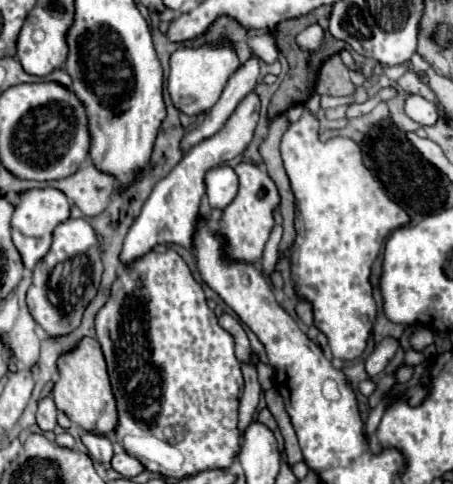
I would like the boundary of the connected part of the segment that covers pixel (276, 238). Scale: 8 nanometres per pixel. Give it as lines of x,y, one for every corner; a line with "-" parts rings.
276,210
274,212
274,220
275,220
274,227
272,229
269,240
265,245
261,260
265,276
267,277
270,277
274,270
277,261
279,244
283,234
283,227
282,227
283,221
279,210

